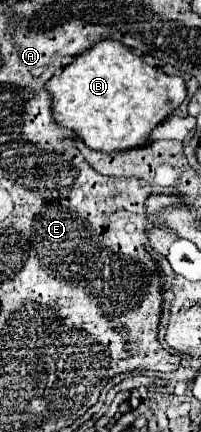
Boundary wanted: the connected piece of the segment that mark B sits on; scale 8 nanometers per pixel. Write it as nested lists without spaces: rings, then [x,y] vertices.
[[[105,39],[77,55],[59,75],[53,75],[45,89],[53,99],[53,119],[73,131],[89,149],[111,153],[141,145],[145,137],[163,123],[183,101],[185,81],[165,75],[147,65],[121,41]]]

